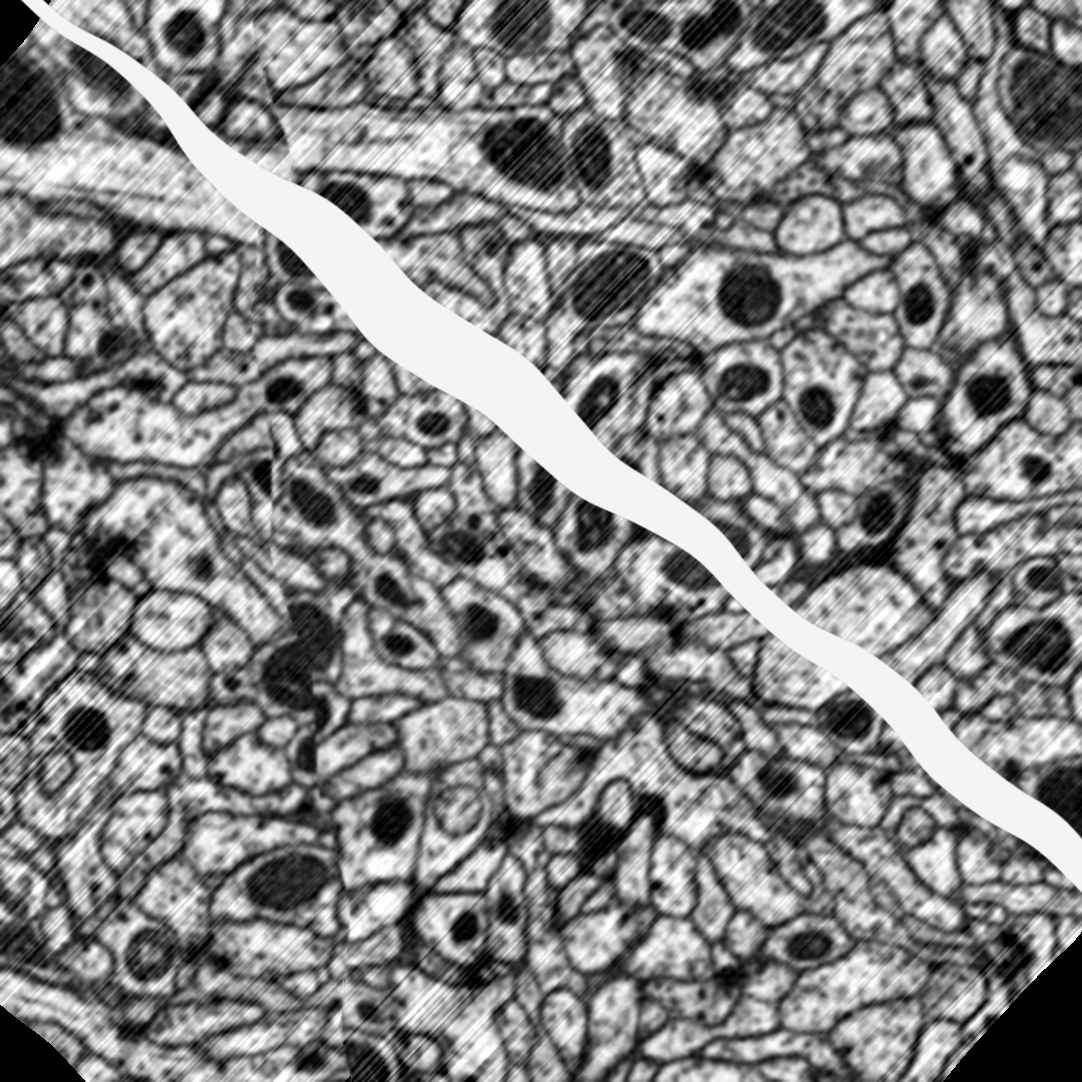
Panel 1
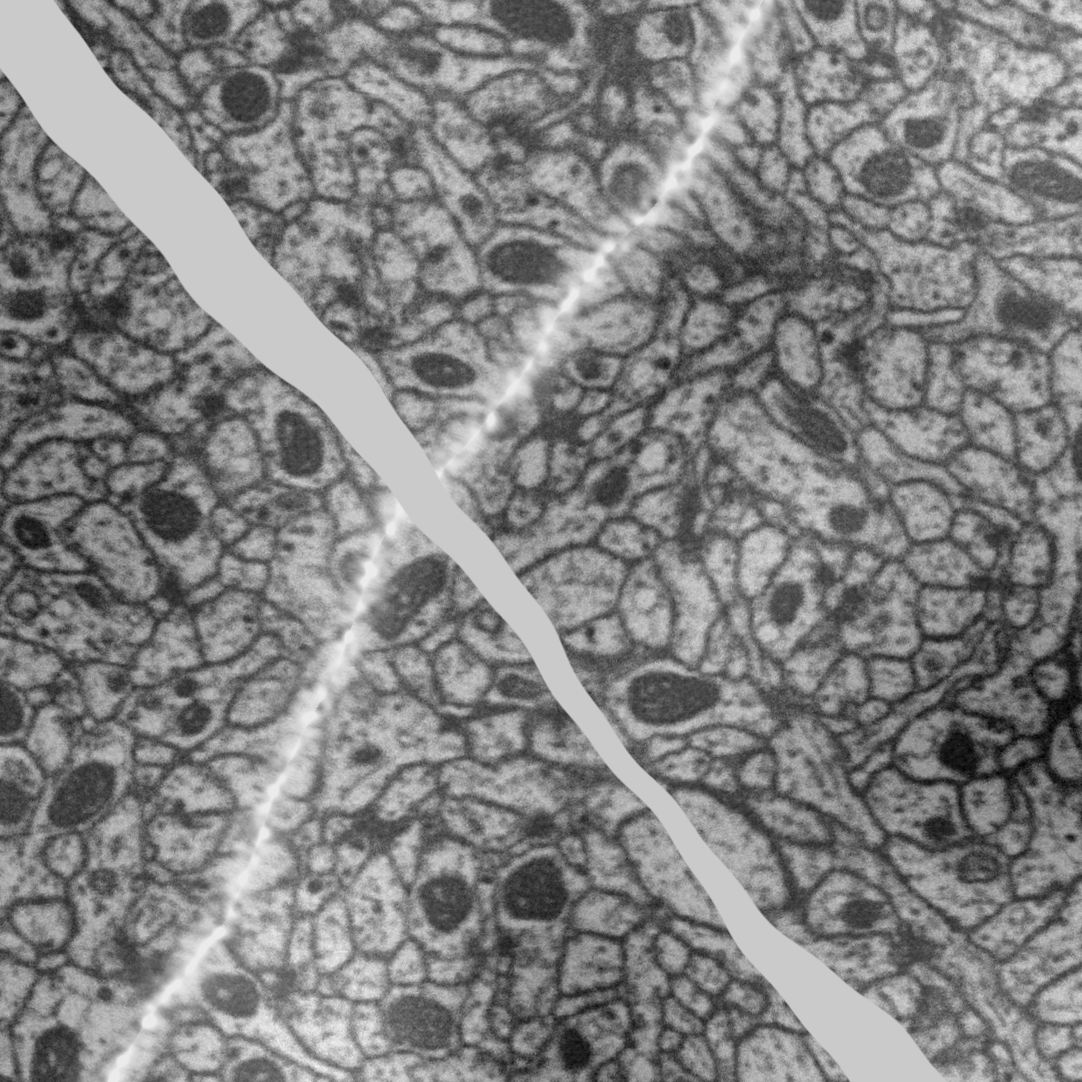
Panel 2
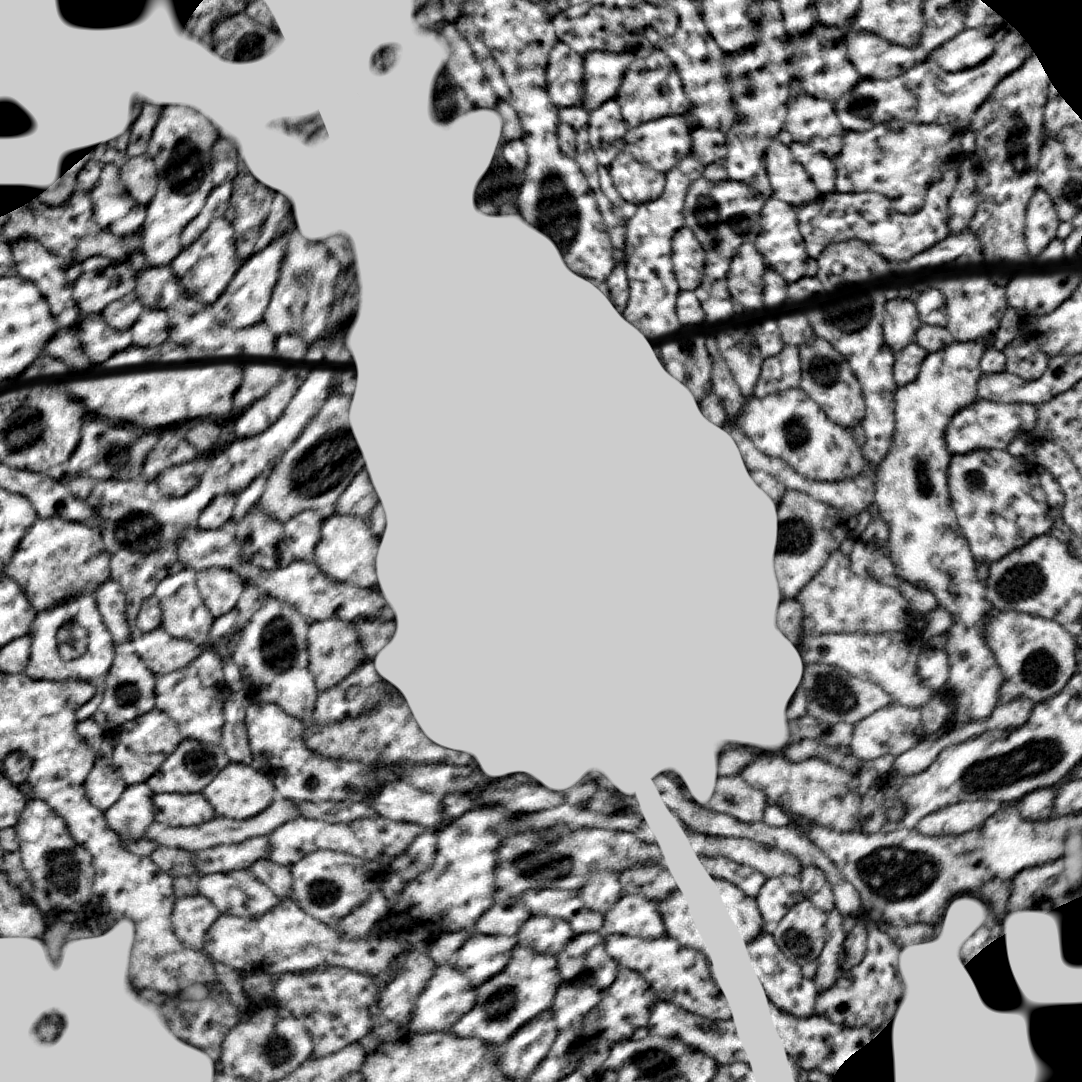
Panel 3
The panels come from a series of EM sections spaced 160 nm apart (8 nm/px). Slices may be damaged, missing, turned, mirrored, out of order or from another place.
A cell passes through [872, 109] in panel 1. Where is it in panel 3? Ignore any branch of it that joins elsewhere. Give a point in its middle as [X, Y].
[192, 914]

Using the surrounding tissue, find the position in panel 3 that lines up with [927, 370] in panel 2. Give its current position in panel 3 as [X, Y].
[324, 904]

